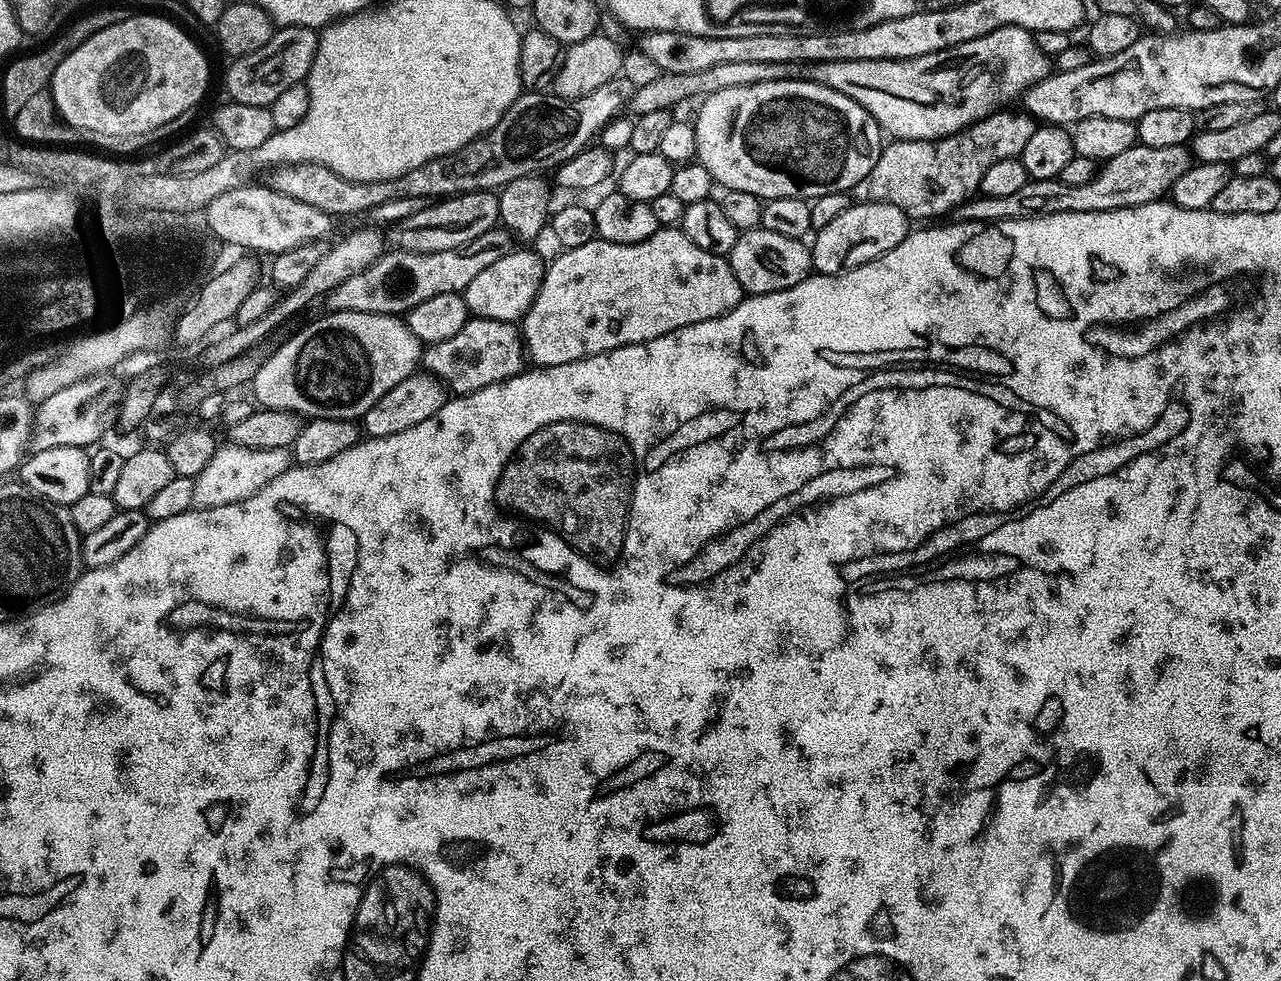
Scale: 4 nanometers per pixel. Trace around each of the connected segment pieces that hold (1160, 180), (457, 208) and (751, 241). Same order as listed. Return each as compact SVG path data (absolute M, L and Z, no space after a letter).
M1139 142L1130 150L1117 154L1114 158L1103 161L1097 167L1096 173L1090 178L1090 182L1082 182L1082 186L1066 186L1061 180L1034 180L1029 178L1026 186L1015 194L1003 198L990 198L989 196L977 195L969 198L957 208L953 208L950 216L957 224L966 222L978 222L979 224L997 224L1000 220L1021 220L1027 216L1045 216L1046 214L1062 214L1063 212L1109 212L1119 208L1133 208L1143 204L1154 204L1161 199L1160 196L1171 191L1174 182L1185 174L1188 168L1193 166L1190 152L1183 144L1178 146L1146 146Z
M495 191L491 192L467 192L461 196L450 196L443 200L432 202L426 210L419 211L413 217L408 217L405 220L398 221L391 225L390 232L392 232L392 240L390 236L390 244L393 249L403 250L405 252L442 252L454 250L455 248L465 248L470 242L474 242L474 238L478 238L482 234L486 234L486 230L497 227L500 224L500 197Z
M762 227L737 235L730 253L730 263L740 287L748 296L786 290L805 280L813 271L812 249L804 240L786 238L786 234L774 234L774 230Z

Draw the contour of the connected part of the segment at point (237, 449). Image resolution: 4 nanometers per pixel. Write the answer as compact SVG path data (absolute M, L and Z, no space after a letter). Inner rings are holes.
M227 443L225 447L217 447L214 458L210 458L209 464L206 465L206 470L202 470L202 474L198 474L194 478L196 485L192 499L193 505L226 506L234 502L242 502L246 498L258 494L258 490L262 490L262 486L266 486L271 480L278 478L278 474L282 474L290 466L288 448L250 449L231 443Z

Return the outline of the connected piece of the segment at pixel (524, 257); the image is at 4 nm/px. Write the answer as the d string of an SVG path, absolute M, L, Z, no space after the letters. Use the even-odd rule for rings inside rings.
M513 249L491 266L486 266L477 277L470 280L470 285L462 293L469 313L477 319L519 321L533 304L537 290L544 280L546 264L534 252Z

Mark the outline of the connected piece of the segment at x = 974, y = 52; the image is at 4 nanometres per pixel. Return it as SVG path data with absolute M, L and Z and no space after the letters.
M1013 24L1002 26L998 30L990 30L990 34L982 34L982 38L974 38L970 42L962 42L953 48L947 48L934 54L919 56L913 60L859 60L858 62L830 62L829 64L812 64L811 79L817 84L825 84L830 90L838 90L838 94L846 94L854 102L861 106L876 119L877 124L885 133L889 132L889 137L897 140L939 140L942 136L949 136L955 132L961 132L970 124L975 124L977 120L984 119L985 116L997 111L1001 107L1003 100L1010 96L1022 94L1028 89L1033 88L1040 80L1044 80L1050 74L1050 58L1040 49L1035 35L1029 32L1027 28L1019 28Z

